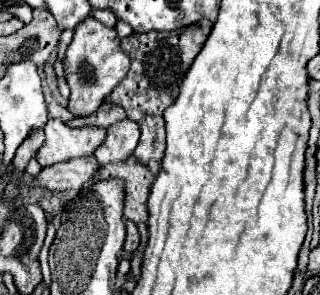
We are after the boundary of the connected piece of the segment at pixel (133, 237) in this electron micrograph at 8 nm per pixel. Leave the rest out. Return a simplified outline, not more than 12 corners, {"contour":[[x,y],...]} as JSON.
{"contour":[[127,220],[127,238],[123,250],[135,252],[139,246],[139,232]]}

